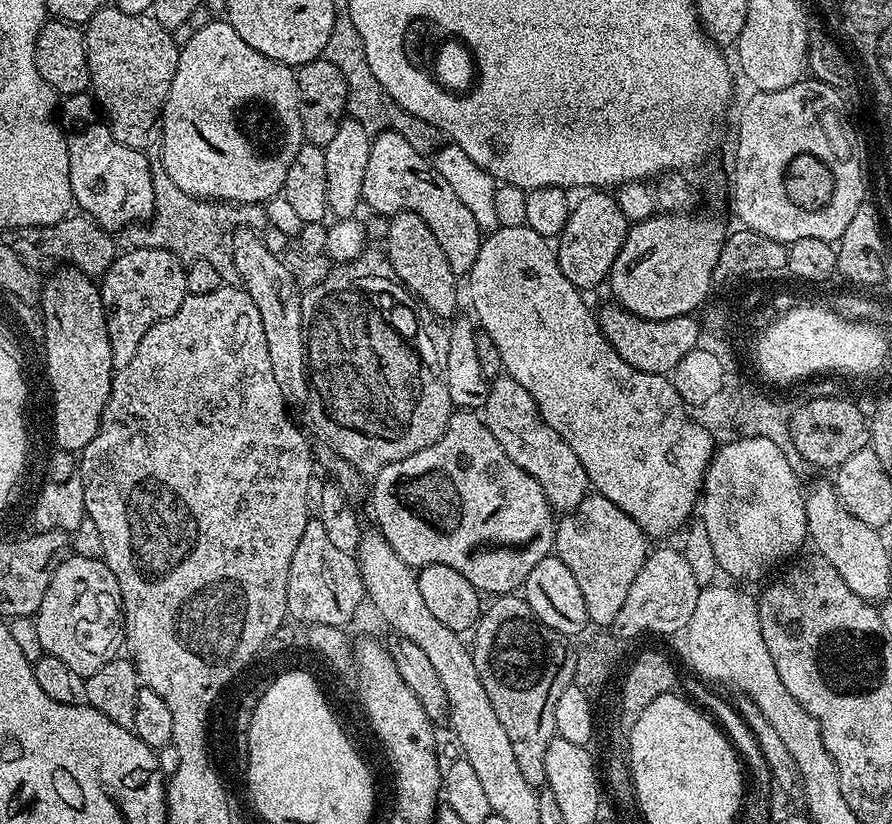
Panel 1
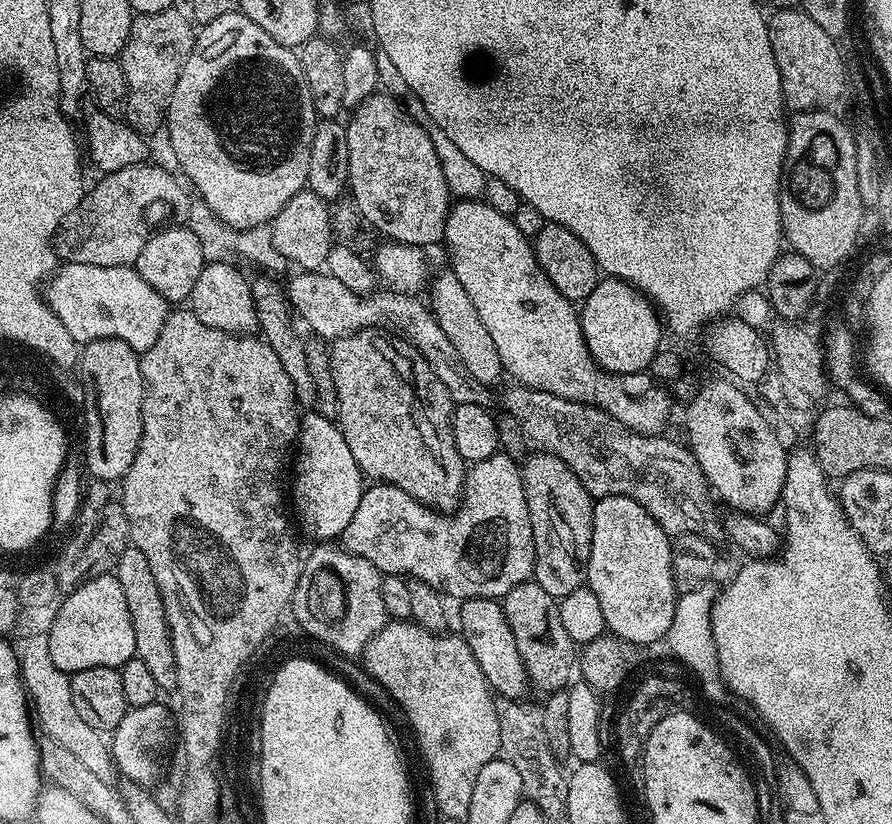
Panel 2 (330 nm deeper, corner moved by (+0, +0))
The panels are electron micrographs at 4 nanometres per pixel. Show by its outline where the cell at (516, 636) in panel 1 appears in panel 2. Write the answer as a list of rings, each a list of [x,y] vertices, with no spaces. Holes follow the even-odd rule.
[[[525,582],[507,592],[502,597],[502,603],[506,622],[510,622],[510,630],[514,630],[518,654],[522,658],[529,685],[543,694],[561,691],[573,679],[571,676],[572,672],[574,676],[574,665],[578,660],[578,646],[562,626],[557,597],[546,594],[546,590],[534,582]]]

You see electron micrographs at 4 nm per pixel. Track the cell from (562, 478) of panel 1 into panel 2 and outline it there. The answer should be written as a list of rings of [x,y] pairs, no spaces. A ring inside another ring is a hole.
[[[536,450],[523,461],[522,475],[530,526],[534,530],[536,566],[534,583],[557,598],[585,587],[592,541],[594,497],[582,486],[578,474],[554,454]]]

